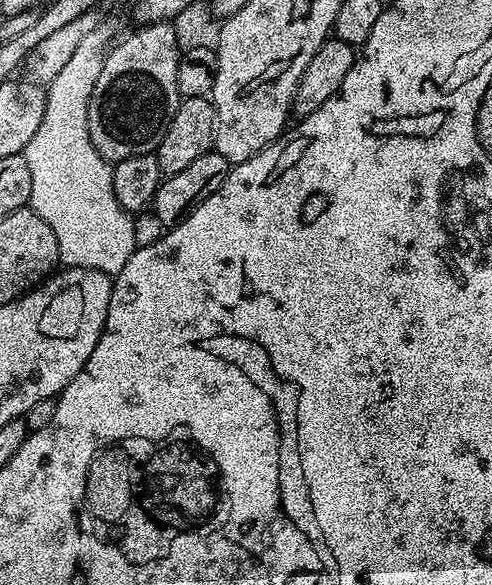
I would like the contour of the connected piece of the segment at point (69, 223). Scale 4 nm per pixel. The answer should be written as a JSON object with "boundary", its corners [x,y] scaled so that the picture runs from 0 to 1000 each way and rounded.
{"boundary":[[[207,46],[189,51],[189,58],[173,58],[173,67],[157,79],[157,87],[140,99],[140,108],[93,145],[96,173],[91,198],[83,202],[83,215],[75,215],[75,229],[59,236],[59,250],[43,265],[59,277],[59,297],[67,304],[61,357],[73,362],[91,379],[100,379],[100,393],[116,405],[120,451],[128,458],[179,458],[205,462],[220,468],[240,468],[272,434],[276,371],[250,357],[238,345],[238,332],[230,332],[228,282],[197,260],[189,250],[189,236],[181,236],[181,181],[177,169],[189,161],[189,147],[197,147],[197,132],[205,128],[205,113],[222,87],[215,53]]]}

